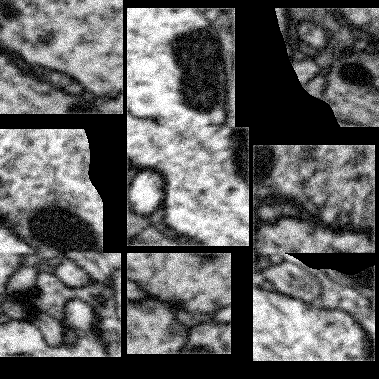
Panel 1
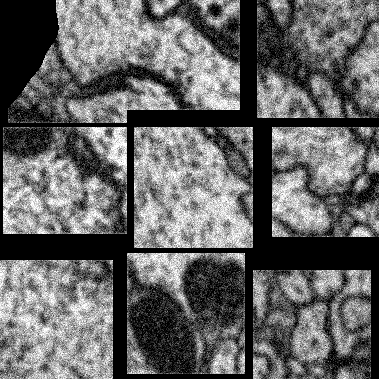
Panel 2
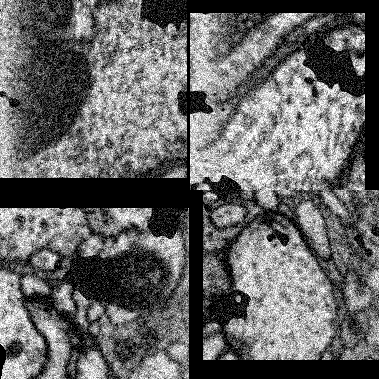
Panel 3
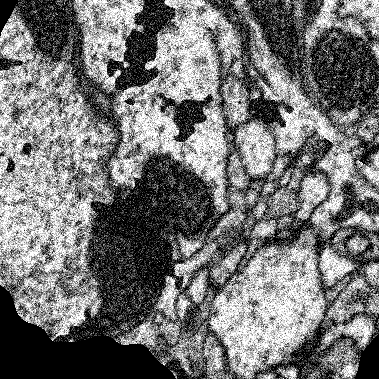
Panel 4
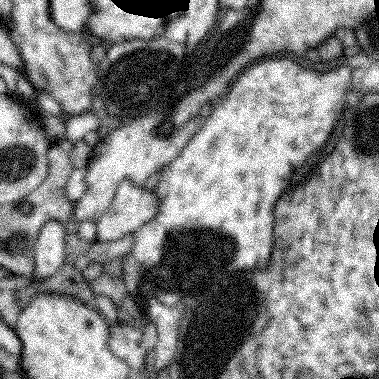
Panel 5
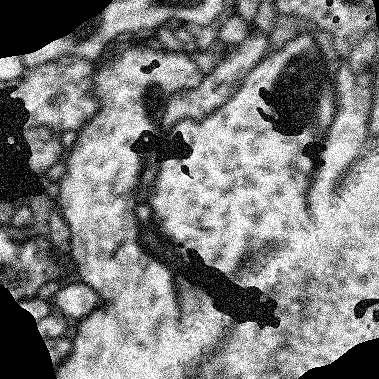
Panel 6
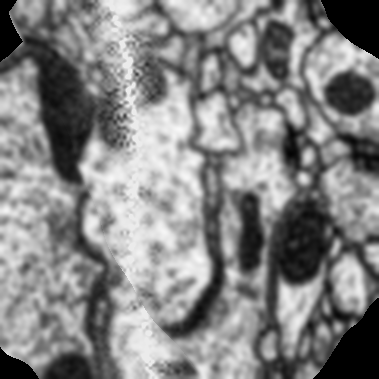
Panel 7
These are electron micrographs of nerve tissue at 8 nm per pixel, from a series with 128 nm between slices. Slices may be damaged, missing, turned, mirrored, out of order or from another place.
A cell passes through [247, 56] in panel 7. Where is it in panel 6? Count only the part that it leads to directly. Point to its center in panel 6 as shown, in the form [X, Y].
[235, 32]

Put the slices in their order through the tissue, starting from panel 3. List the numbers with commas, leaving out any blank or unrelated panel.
3, 4, 5, 7, 2, 1, 6

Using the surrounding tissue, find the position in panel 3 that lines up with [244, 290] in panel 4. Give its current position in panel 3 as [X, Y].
[310, 301]

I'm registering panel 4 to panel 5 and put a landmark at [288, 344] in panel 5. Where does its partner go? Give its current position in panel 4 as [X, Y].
[48, 255]

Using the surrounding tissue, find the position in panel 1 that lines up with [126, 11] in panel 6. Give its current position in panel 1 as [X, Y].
[9, 340]

